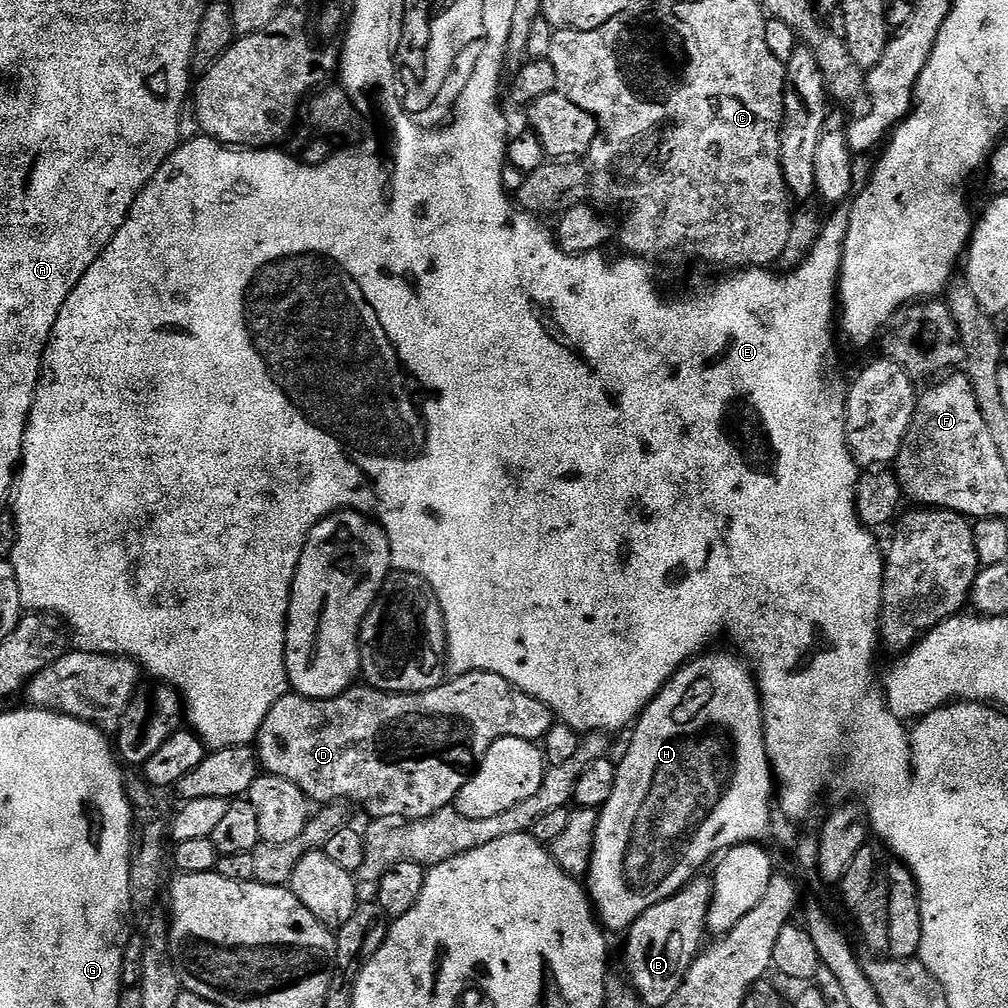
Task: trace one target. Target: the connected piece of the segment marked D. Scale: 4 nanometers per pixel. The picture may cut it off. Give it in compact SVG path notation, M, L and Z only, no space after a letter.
M470 671L461 672L451 678L452 681L449 679L447 682L441 682L437 688L431 688L425 692L389 694L379 692L377 688L353 686L341 696L335 696L329 700L311 700L295 694L278 698L278 702L274 702L274 706L266 714L254 741L254 751L259 767L267 775L286 778L286 782L294 782L294 786L298 786L298 790L302 790L302 794L306 794L310 800L316 800L321 806L337 802L347 802L352 806L357 804L358 807L365 808L370 814L369 817L372 818L398 816L402 820L417 820L434 814L438 810L449 807L455 801L456 795L460 793L462 786L468 781L470 773L484 759L488 747L495 740L501 740L507 736L517 736L523 740L540 742L543 741L544 735L547 734L554 722L552 711L547 706L535 700L530 694L518 690L510 682L506 682L506 678L498 678L498 674Z

